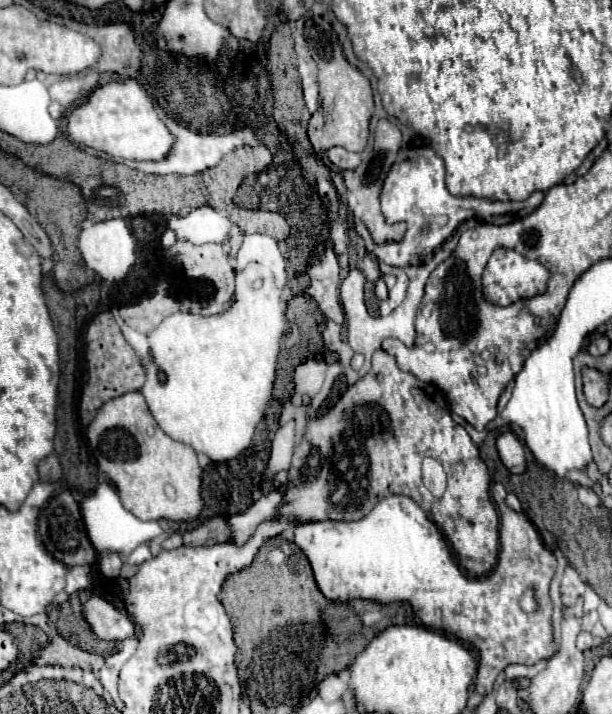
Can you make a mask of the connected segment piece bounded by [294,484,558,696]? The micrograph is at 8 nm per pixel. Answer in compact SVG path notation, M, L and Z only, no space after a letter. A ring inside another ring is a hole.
M494 484L490 490L500 514L500 556L490 576L468 578L456 564L436 524L408 496L384 498L368 516L356 522L324 520L294 526L294 542L310 560L316 584L328 600L350 602L364 598L378 604L412 602L410 606L424 626L452 632L476 648L480 652L476 692L488 696L496 676L506 666L532 666L558 652L548 592L556 572L556 556L544 546L534 524L522 512L506 506L502 490L502 484ZM522 584L524 590L530 586L536 588L540 604L536 614L520 610Z

